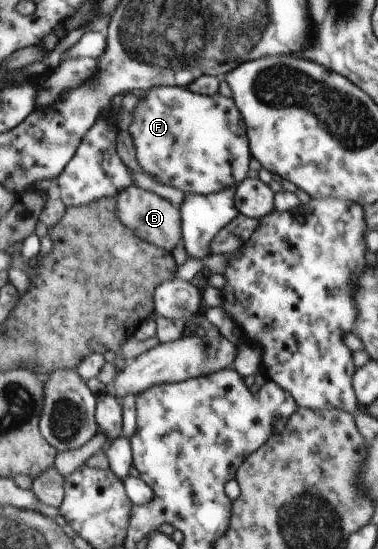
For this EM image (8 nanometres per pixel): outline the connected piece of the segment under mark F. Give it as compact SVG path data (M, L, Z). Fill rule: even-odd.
M154 86L145 92L136 106L129 132L142 170L160 183L179 189L185 194L185 200L190 195L207 196L229 187L237 187L247 176L250 148L247 148L241 113L231 97L219 93L213 96L202 95L185 87Z

